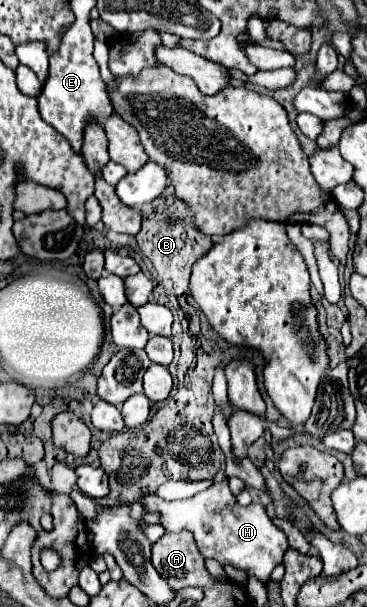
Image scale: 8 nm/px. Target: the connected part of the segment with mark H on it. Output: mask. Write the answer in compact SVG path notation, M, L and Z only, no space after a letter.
M228 481L214 483L210 489L182 501L164 501L158 495L148 495L140 499L142 507L148 513L160 515L160 525L168 533L190 531L196 539L196 545L204 557L216 559L220 565L232 565L246 573L252 573L260 583L270 581L270 573L276 565L282 563L282 555L288 549L284 533L270 521L264 513L264 505L252 503L240 507L228 489Z

